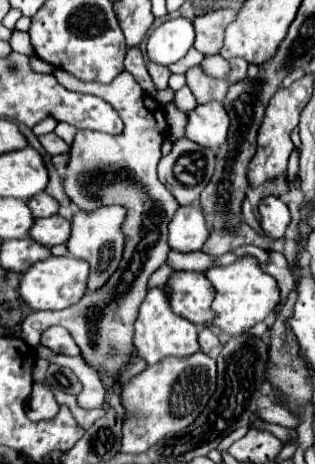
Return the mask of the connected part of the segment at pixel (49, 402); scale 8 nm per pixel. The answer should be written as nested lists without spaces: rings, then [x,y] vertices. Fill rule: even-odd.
[[[34,382],[32,386],[32,394],[28,400],[28,418],[30,420],[46,420],[52,418],[58,412],[58,402],[52,394],[52,390],[44,384]]]

